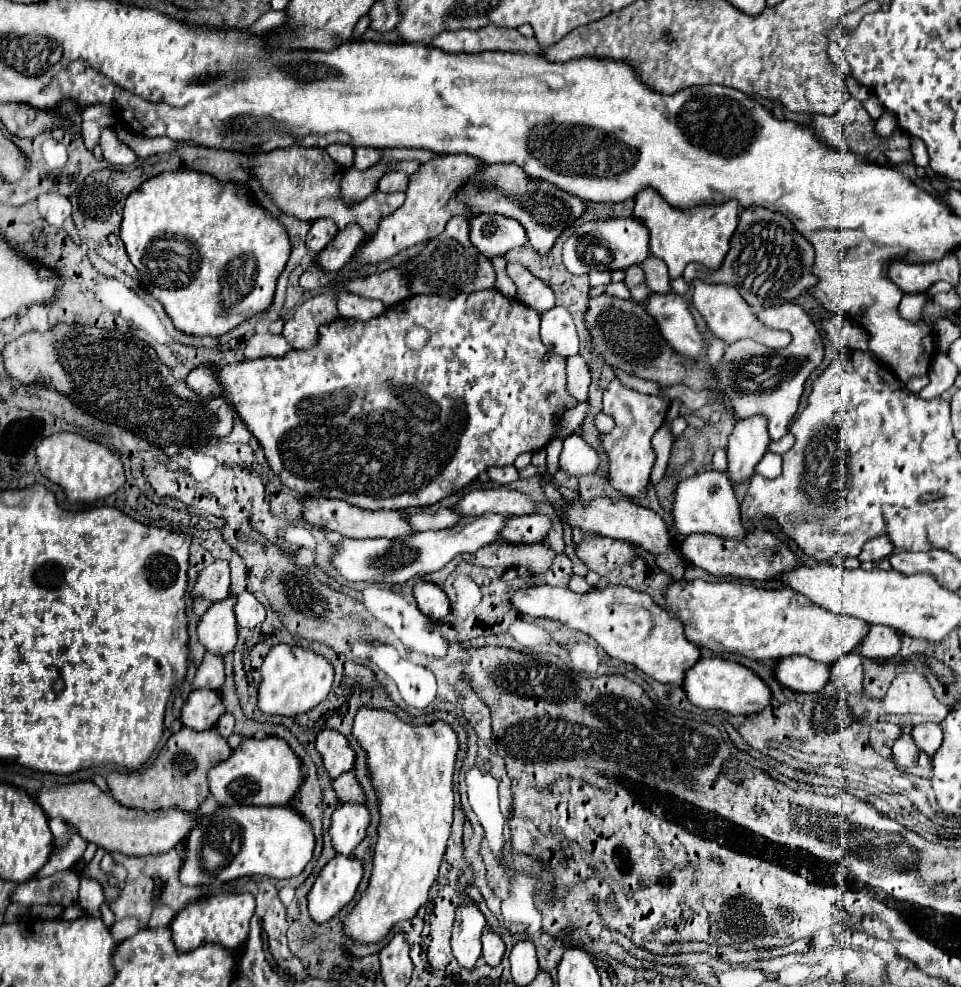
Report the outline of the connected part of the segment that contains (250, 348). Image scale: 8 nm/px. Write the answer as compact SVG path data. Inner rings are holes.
M270 333L252 335L244 347L244 357L248 359L282 357L282 355L286 355L286 339L272 339Z

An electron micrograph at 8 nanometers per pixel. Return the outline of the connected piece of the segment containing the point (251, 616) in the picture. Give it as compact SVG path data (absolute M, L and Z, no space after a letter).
M244 591L236 597L234 613L236 613L236 621L240 627L252 629L254 625L260 625L264 621L266 611L264 611L264 605L252 593Z

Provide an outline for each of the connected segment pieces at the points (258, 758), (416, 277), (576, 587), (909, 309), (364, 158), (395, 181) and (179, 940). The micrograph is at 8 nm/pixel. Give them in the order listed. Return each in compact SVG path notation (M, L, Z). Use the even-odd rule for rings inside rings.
M280 737L244 739L226 761L216 763L208 771L210 793L222 805L290 805L294 793L302 785L300 759Z
M452 217L440 237L430 239L420 255L406 261L406 273L410 275L408 285L414 295L456 297L462 291L472 293L478 289L492 289L492 281L496 281L492 261L482 257L470 243L466 217Z
M572 575L572 579L570 579L570 589L576 591L576 593L588 593L588 591L592 591L594 587L588 585L588 581L586 581L584 577L580 577L580 575Z
M904 295L900 303L900 315L904 319L918 319L926 305L926 295Z
M370 147L356 149L356 157L354 157L354 167L356 169L360 169L360 171L370 169L378 161L380 161L380 151L378 149L370 149Z
M394 171L394 173L386 173L380 183L378 183L378 191L382 193L394 193L394 191L406 191L406 185L408 185L408 177L400 171Z
M222 893L222 895L192 901L170 923L172 943L182 953L194 951L202 943L218 943L224 949L236 953L244 947L248 939L250 919L254 915L254 909L256 909L256 903L252 893Z

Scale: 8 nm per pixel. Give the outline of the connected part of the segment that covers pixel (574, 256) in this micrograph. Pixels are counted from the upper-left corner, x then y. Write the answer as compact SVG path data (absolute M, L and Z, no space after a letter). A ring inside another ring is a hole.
M606 219L592 221L578 227L578 231L564 243L562 259L570 273L584 275L592 271L616 271L630 265L640 265L650 255L648 229L636 219Z

